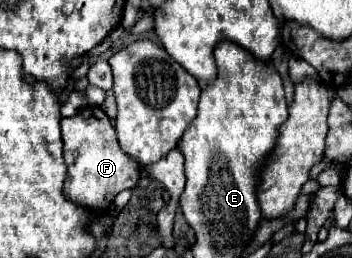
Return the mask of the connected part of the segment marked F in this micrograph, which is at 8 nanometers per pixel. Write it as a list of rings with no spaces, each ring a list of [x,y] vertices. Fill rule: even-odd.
[[[90,108],[72,118],[64,118],[62,138],[64,160],[68,164],[66,194],[74,202],[88,210],[106,210],[106,204],[114,204],[118,192],[138,184],[140,162],[120,148],[112,120],[104,114],[102,108]]]

